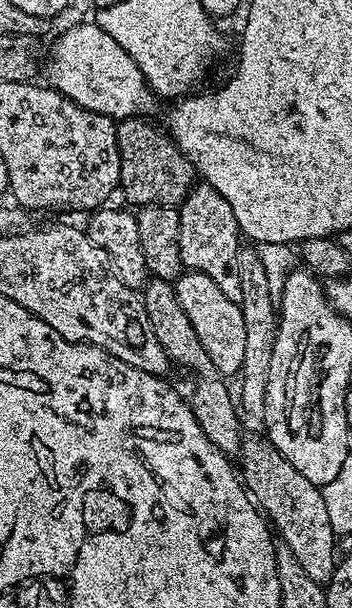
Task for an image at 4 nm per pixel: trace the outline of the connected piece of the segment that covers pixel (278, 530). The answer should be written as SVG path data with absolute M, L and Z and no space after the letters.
M243 439L240 479L254 503L272 525L277 539L286 544L292 554L296 554L300 566L304 566L304 571L308 573L308 578L312 578L312 582L325 586L332 578L336 563L336 537L332 522L328 522L322 489L311 477L300 474L300 470L296 470L296 466L292 466L288 458L275 450L269 439L261 439Z

